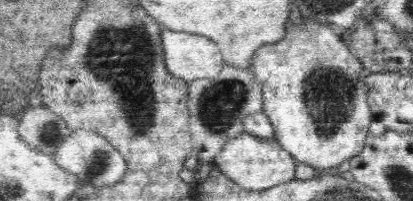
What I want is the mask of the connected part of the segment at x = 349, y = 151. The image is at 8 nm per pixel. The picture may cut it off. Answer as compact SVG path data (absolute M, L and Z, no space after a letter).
M304 18L301 23L286 22L285 26L286 34L285 38L274 42L271 45L263 45L259 50L255 51L251 60L250 67L258 80L259 85L262 88L263 98L263 112L271 121L271 125L274 128L274 139L283 148L290 153L298 163L308 164L313 168L337 168L343 164L346 160L351 160L355 156L358 156L365 147L366 139L369 132L369 124L374 120L370 105L368 104L369 88L365 85L365 68L361 64L360 60L355 56L353 52L349 50L347 45L343 43L341 36L337 35L329 28L329 23L315 22L310 18Z

